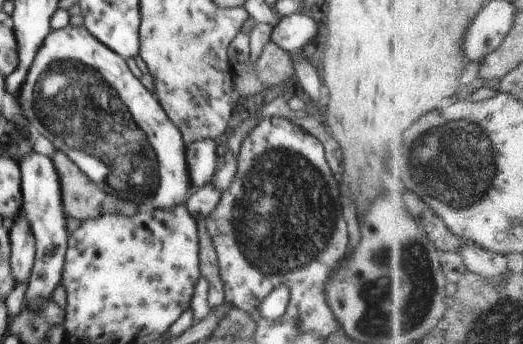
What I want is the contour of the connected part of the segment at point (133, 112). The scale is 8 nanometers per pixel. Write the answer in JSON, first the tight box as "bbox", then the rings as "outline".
{"bbox":[17,25,192,211],"outline":[[[68,25],[61,29],[54,29],[44,39],[42,46],[38,49],[33,63],[27,72],[25,81],[21,86],[21,91],[17,94],[17,104],[21,106],[21,115],[27,120],[34,135],[42,135],[53,142],[56,151],[62,152],[65,156],[72,159],[72,162],[88,176],[103,191],[117,193],[117,198],[134,202],[140,210],[149,211],[150,209],[171,210],[178,204],[185,203],[188,189],[192,188],[188,164],[186,161],[186,144],[183,141],[178,127],[168,118],[166,111],[162,108],[159,100],[153,92],[150,92],[142,81],[134,76],[130,71],[126,59],[123,59],[117,52],[108,48],[102,41],[99,41],[84,25]]]}

